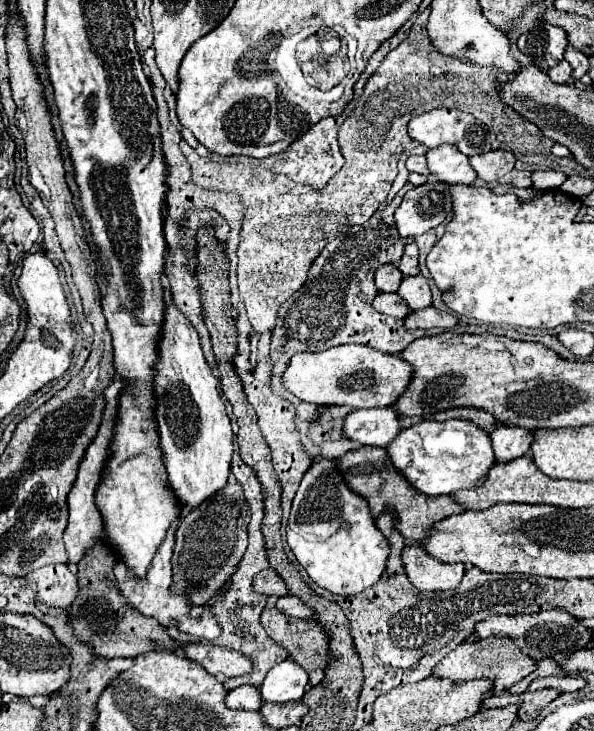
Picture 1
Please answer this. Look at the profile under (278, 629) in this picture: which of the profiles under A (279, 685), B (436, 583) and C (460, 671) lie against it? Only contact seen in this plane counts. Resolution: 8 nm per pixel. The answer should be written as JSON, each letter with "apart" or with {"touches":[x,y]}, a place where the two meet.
{"A":{"touches":[302,668]},"B":"apart","C":"apart"}

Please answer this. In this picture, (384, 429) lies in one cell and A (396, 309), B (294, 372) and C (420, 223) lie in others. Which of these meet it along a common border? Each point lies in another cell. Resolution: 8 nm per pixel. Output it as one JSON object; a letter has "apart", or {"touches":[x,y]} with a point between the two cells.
{"A":"apart","B":{"touches":[372,407]},"C":"apart"}

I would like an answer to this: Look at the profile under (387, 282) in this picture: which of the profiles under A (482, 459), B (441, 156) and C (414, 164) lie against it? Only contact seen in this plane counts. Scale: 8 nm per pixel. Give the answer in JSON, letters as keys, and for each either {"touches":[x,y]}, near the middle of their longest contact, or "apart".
{"A":"apart","B":"apart","C":"apart"}

